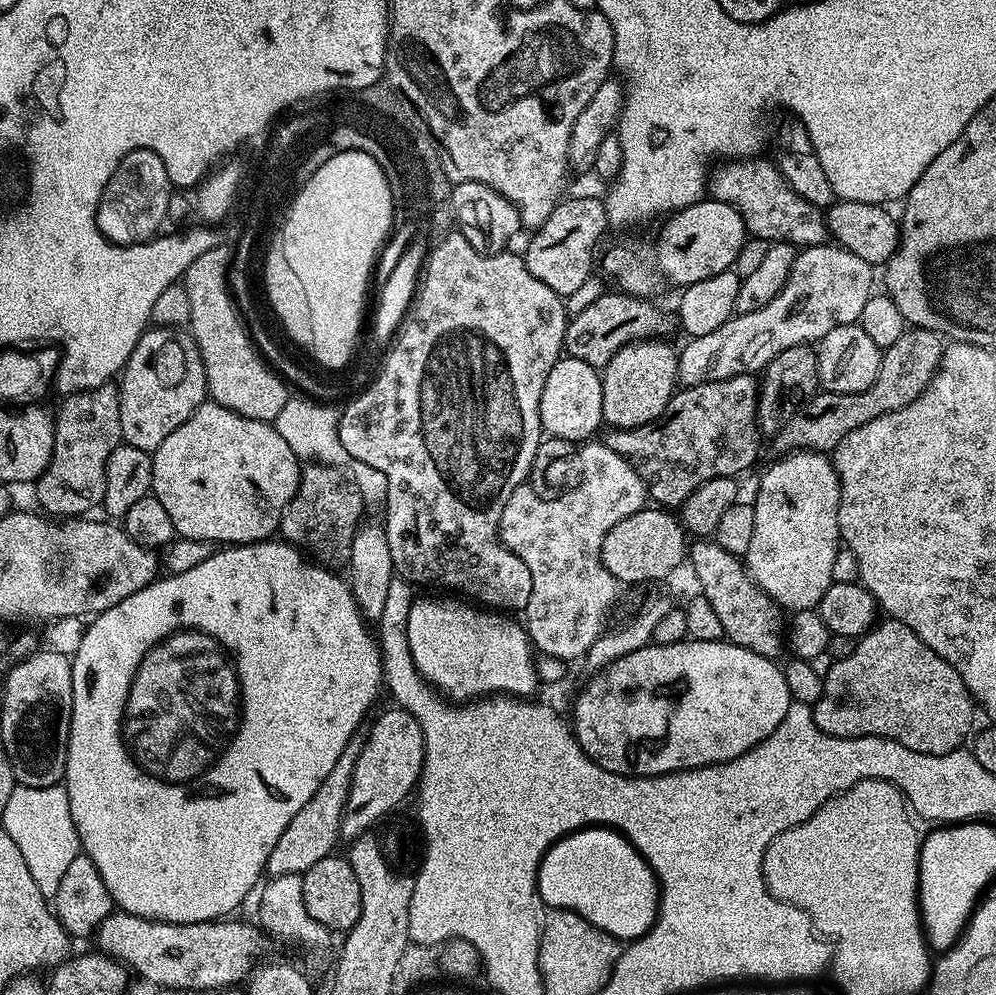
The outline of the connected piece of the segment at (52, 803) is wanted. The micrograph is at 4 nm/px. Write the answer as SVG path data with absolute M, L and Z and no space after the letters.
M60 784L45 788L13 788L2 814L2 826L10 838L14 838L14 846L22 850L22 858L26 858L26 866L38 890L42 890L45 898L55 897L58 882L62 882L70 862L82 852L74 818L70 818L68 791Z

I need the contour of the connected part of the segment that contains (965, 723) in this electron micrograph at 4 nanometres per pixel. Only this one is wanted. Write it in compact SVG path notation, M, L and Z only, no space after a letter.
M881 619L857 639L856 649L850 658L842 658L831 666L833 668L824 676L822 698L812 709L818 730L838 738L890 738L902 746L910 746L910 750L935 756L950 754L965 747L970 736L968 731L972 728L972 695L968 692L966 682L962 682L958 670L954 670L946 658L934 654L934 650L930 650L930 646L926 646L926 642L922 642L922 638L918 638L910 626L900 620Z

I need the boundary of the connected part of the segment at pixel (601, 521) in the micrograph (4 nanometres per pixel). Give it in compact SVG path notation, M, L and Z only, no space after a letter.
M602 442L589 443L587 449L590 474L584 488L580 488L576 496L568 496L568 500L558 498L557 504L543 504L542 498L534 494L531 486L519 484L502 510L498 537L515 556L526 562L526 570L530 570L530 578L536 583L535 593L526 609L526 631L533 649L545 657L565 662L579 661L586 656L591 644L605 631L608 611L620 596L621 581L616 580L600 560L606 534L610 534L615 524L630 518L646 504L644 480L621 456L614 454L614 450Z

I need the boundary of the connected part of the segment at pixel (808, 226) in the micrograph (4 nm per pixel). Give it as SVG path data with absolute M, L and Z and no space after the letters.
M740 158L735 162L728 162L725 168L717 167L710 176L710 196L718 202L726 202L726 206L734 206L744 223L747 235L758 240L769 242L783 242L801 249L813 248L819 244L829 243L826 216L821 209L814 207L806 198L802 198L789 186L780 169L775 167L771 159Z

